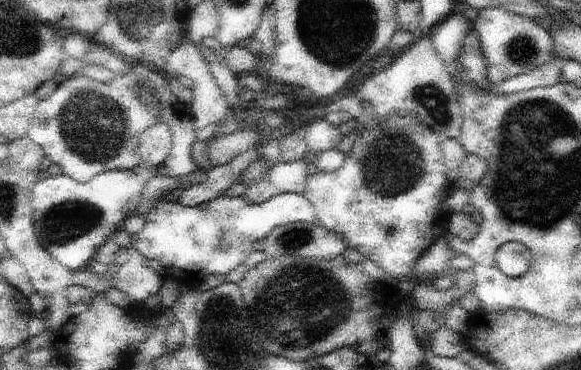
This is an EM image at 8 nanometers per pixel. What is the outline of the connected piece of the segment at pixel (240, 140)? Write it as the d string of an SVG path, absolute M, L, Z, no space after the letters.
M238 130L227 135L214 136L207 141L209 157L214 166L223 165L244 151L256 148L259 141L252 130Z

